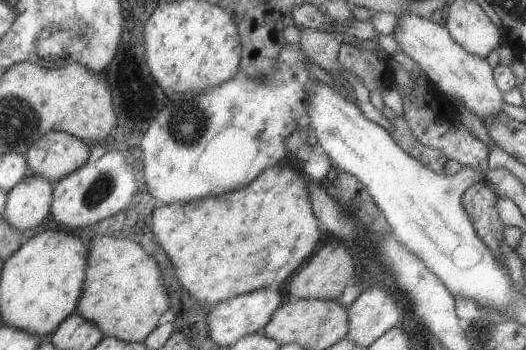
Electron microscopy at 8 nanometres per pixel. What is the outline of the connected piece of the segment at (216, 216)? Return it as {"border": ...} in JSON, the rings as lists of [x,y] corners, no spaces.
{"border":[[[275,165],[265,169],[255,181],[251,181],[251,185],[239,191],[189,203],[161,203],[157,209],[153,209],[153,235],[167,253],[171,265],[175,267],[177,279],[187,289],[187,293],[201,303],[215,305],[257,289],[277,287],[291,273],[295,273],[301,263],[309,259],[323,231],[319,219],[313,213],[305,183],[307,177]]]}

